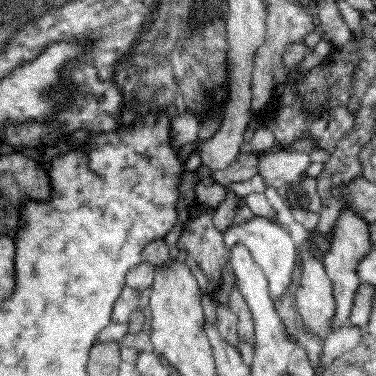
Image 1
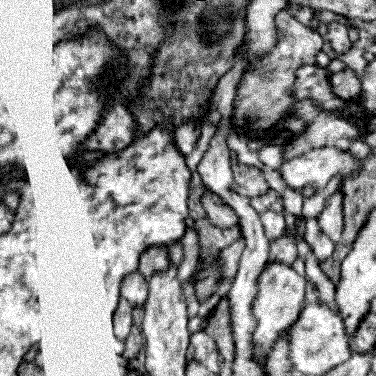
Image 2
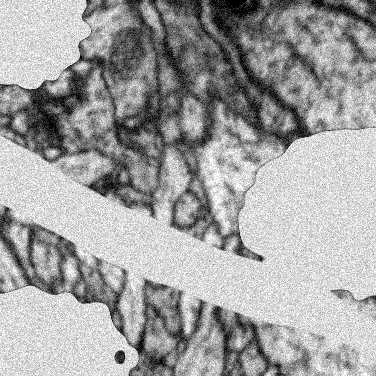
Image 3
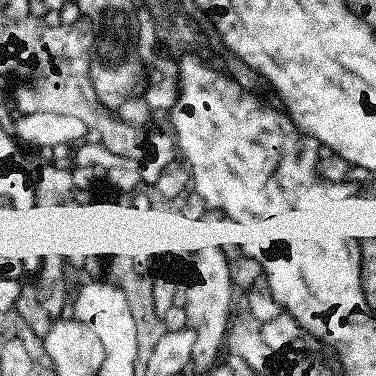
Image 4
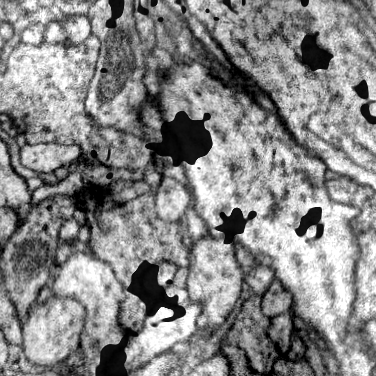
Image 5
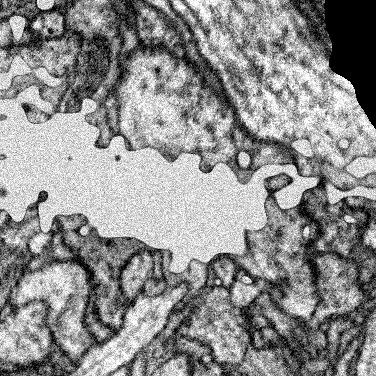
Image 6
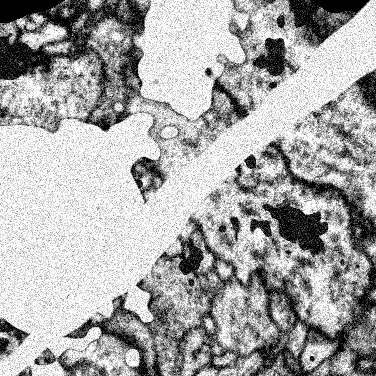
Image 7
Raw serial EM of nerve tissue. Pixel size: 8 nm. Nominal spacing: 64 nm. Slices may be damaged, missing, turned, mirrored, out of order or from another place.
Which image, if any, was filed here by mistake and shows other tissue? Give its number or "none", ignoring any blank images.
none

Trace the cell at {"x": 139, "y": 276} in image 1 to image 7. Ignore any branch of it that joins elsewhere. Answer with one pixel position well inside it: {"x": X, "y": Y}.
{"x": 297, "y": 336}

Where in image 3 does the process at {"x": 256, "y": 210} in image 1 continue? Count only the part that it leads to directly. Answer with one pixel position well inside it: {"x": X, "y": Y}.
{"x": 113, "y": 276}

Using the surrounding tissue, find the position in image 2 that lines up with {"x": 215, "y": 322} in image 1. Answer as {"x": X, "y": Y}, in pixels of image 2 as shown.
{"x": 195, "y": 349}

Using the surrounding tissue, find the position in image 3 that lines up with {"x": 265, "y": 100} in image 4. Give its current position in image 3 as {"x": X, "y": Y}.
{"x": 281, "y": 134}

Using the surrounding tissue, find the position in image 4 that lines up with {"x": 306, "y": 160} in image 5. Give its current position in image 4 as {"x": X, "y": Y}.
{"x": 301, "y": 139}

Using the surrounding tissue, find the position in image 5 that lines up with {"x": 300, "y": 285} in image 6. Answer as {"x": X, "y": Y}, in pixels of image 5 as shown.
{"x": 337, "y": 281}

